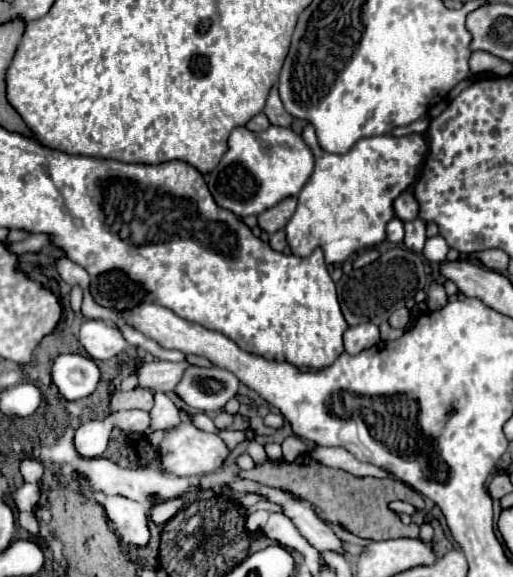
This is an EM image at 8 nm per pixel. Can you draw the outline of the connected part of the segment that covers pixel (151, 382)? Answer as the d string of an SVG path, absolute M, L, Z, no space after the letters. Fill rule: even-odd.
M156 360L156 362L148 362L142 370L140 370L140 386L142 388L150 388L150 390L162 390L166 394L170 394L176 384L182 380L184 372L190 368L190 362L164 362L164 360Z

